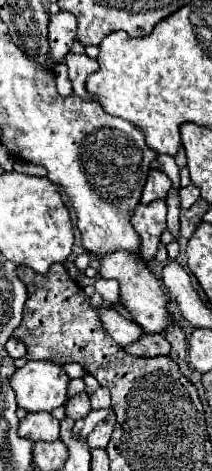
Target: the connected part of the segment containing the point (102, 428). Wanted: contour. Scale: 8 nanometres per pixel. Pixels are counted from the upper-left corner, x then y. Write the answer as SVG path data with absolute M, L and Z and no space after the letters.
M111 414L111 416L107 416L107 420L99 422L95 426L95 430L91 432L91 436L87 438L89 448L105 448L109 444L109 440L111 440L113 428L115 428L115 416Z

